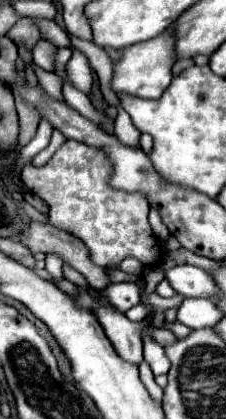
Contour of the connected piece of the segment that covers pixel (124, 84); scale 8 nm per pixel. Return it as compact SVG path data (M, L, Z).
M167 28L161 36L151 38L147 42L133 44L125 48L117 62L113 64L113 78L111 78L111 90L113 92L127 92L135 98L159 98L165 88L171 82L171 66L173 66L173 30Z

